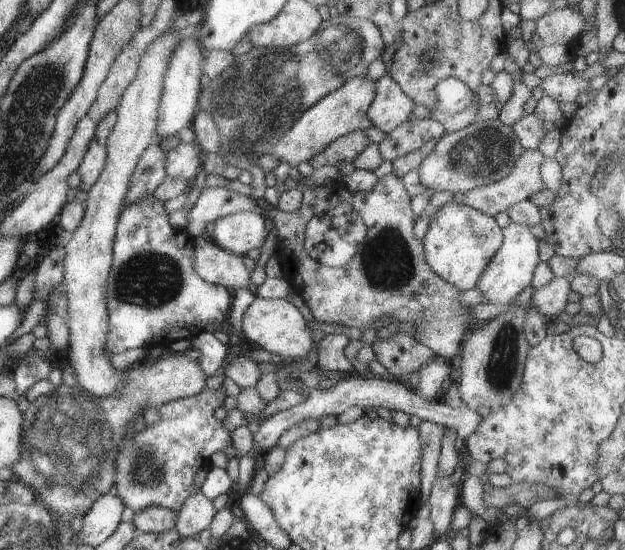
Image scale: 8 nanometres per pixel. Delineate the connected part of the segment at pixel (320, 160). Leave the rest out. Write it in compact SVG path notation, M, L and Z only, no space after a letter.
M356 130L340 136L331 144L328 144L309 163L313 168L320 166L335 167L340 161L351 163L369 143L371 142L368 140L365 132Z

